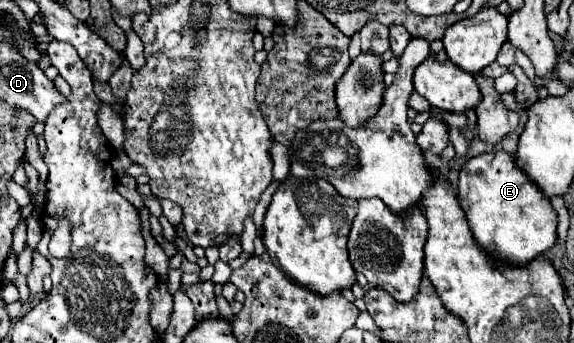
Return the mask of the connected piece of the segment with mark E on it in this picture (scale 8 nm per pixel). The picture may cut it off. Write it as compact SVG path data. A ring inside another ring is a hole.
M493 150L485 152L479 156L473 156L459 172L459 182L457 182L457 200L459 206L465 212L465 218L469 222L469 228L479 242L479 246L489 254L499 258L501 262L509 266L527 266L531 260L545 256L557 240L557 212L553 210L551 202L539 192L535 182L527 178L517 166L515 158L507 152Z

